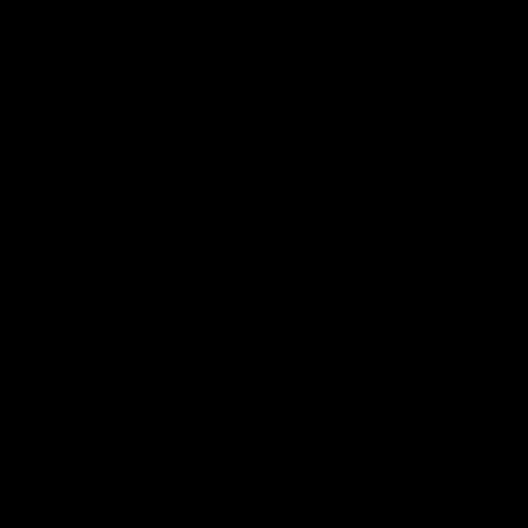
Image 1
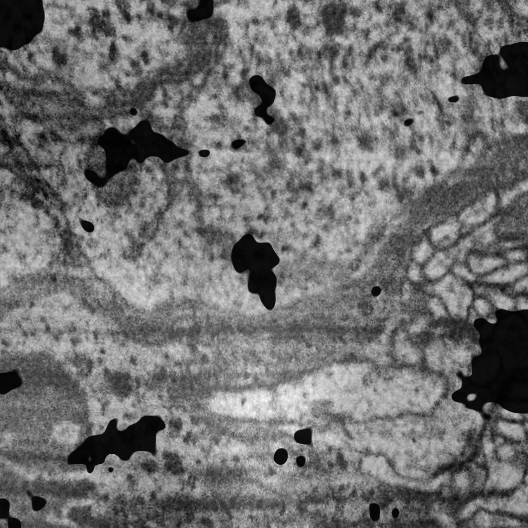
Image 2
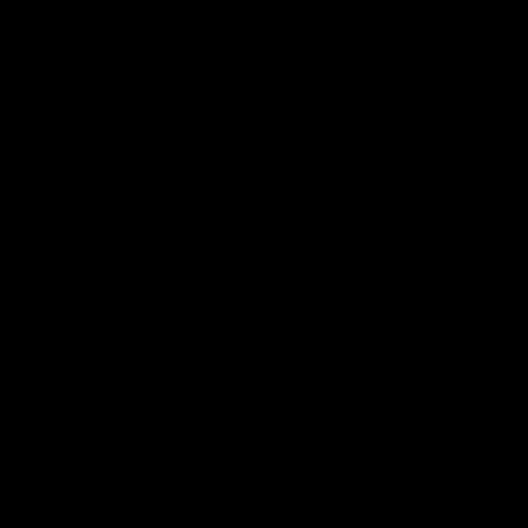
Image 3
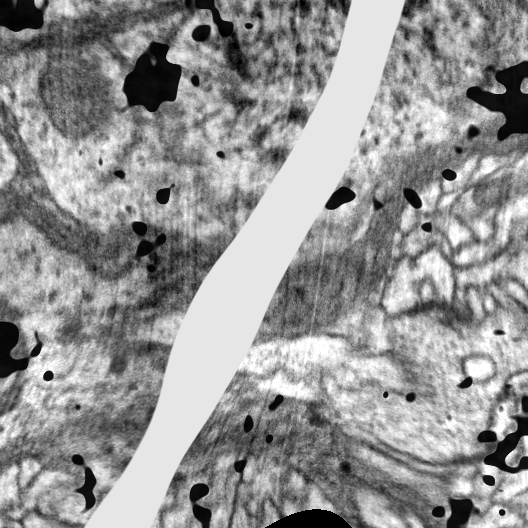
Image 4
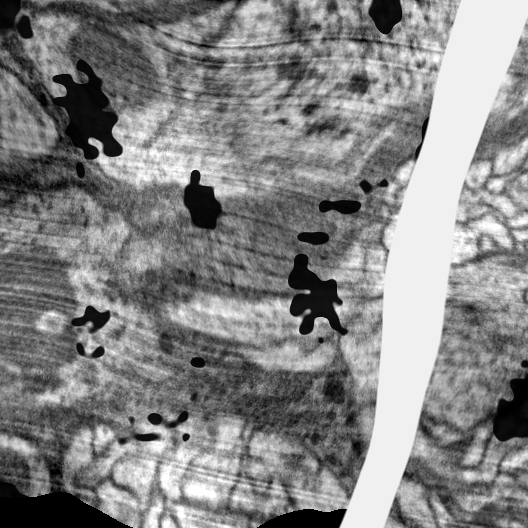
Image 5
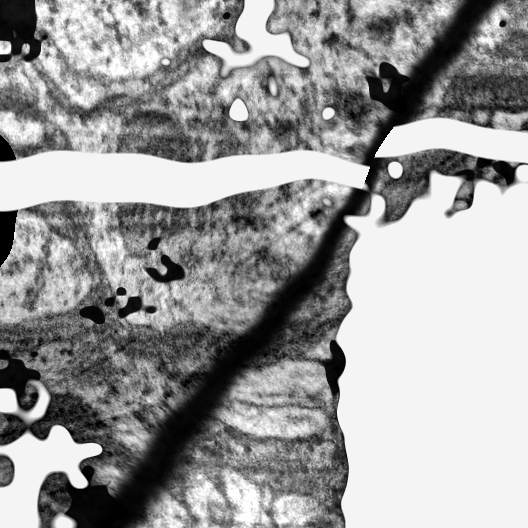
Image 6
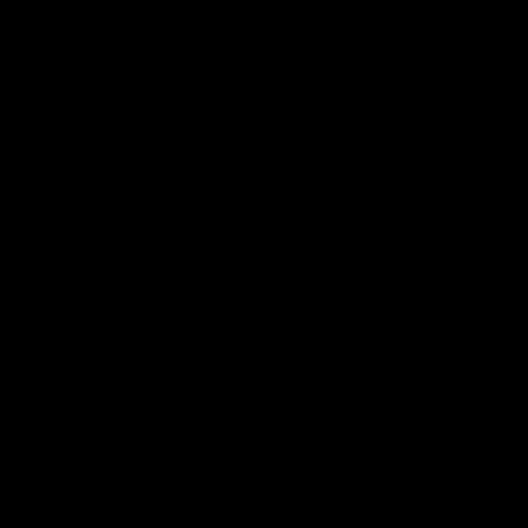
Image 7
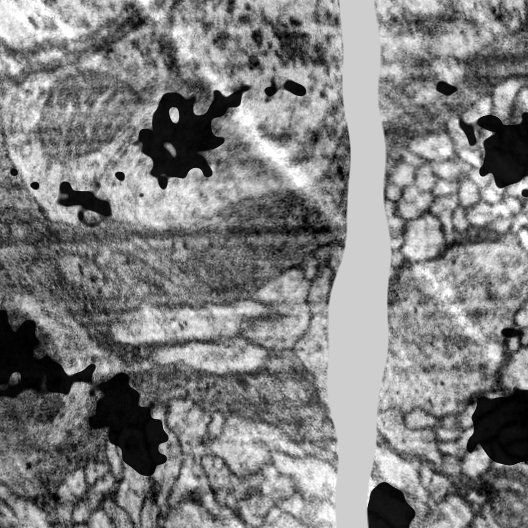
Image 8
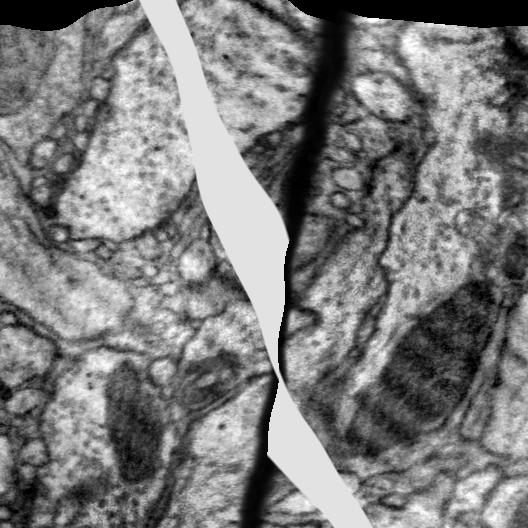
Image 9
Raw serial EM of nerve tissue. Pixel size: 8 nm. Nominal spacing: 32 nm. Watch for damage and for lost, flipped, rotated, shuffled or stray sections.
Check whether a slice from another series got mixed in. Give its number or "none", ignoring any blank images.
9

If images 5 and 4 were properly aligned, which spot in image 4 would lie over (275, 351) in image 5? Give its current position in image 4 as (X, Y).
(271, 378)

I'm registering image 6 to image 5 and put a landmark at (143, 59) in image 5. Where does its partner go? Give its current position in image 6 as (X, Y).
(171, 127)

